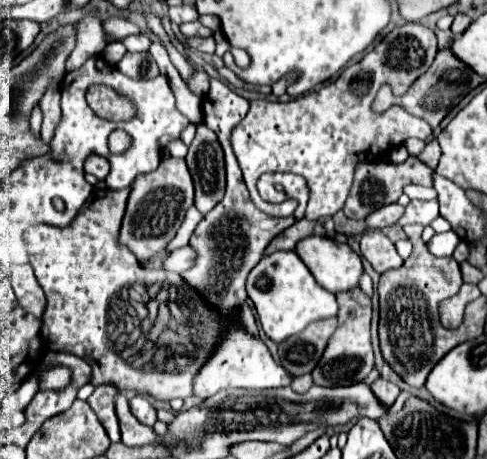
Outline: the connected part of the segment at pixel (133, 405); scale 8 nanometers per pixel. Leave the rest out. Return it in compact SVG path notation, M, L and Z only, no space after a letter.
M136 395L134 399L130 399L130 409L140 423L144 423L144 425L156 423L156 409L152 407L152 403L144 395Z

